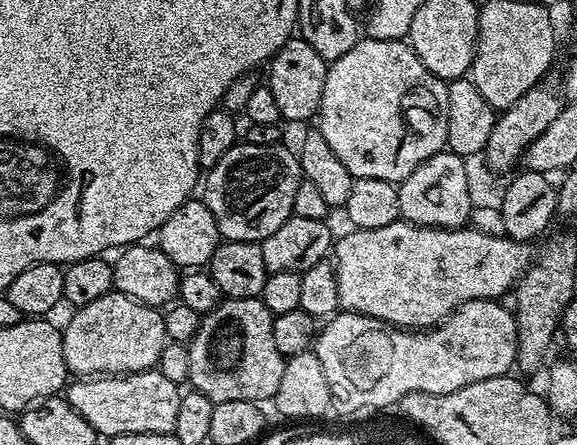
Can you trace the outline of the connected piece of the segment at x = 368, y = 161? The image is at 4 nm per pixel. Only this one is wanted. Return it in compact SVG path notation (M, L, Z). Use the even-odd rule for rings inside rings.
M361 38L358 39L355 46L351 46L351 50L347 50L347 54L343 54L343 58L332 61L328 65L325 81L323 82L323 98L321 99L321 111L319 113L321 124L319 124L319 130L323 134L323 138L327 138L327 146L331 146L331 150L335 150L335 158L339 158L339 162L343 162L343 166L347 166L347 170L354 178L359 180L363 178L379 178L380 180L400 182L407 179L420 164L427 162L427 158L446 151L448 89L448 83L440 80L435 74L431 74L427 70L427 66L423 66L421 59L413 53L412 48L409 47L404 39L375 41Z

